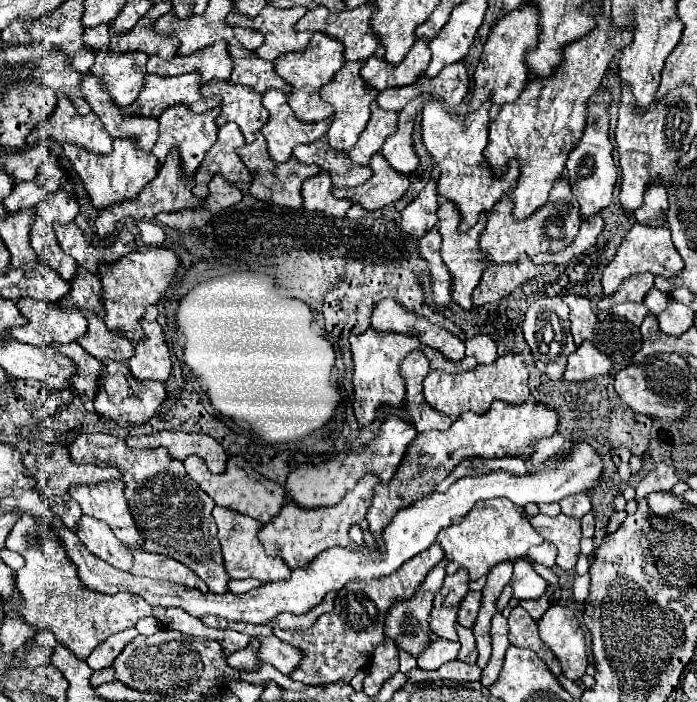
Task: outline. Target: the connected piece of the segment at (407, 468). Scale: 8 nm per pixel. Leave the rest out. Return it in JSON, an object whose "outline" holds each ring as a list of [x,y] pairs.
{"outline":[[[494,401],[490,411],[484,415],[464,413],[446,431],[418,433],[412,445],[408,445],[408,453],[402,459],[392,481],[388,485],[382,483],[376,485],[372,507],[368,511],[368,523],[376,539],[376,547],[384,551],[382,531],[384,527],[388,527],[394,513],[398,513],[406,505],[414,505],[416,499],[430,497],[436,491],[436,485],[444,481],[458,463],[476,457],[484,457],[484,459],[518,457],[522,461],[528,461],[534,453],[536,443],[556,433],[556,425],[558,425],[558,413],[548,405],[536,401],[526,401],[522,405]]]}

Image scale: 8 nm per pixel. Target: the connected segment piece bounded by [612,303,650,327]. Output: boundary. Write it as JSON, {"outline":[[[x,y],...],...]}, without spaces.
{"outline":[[[622,303],[622,305],[614,305],[614,307],[612,307],[612,313],[626,317],[626,319],[632,321],[636,327],[640,327],[642,321],[644,321],[644,317],[650,315],[650,313],[644,309],[642,303]]]}

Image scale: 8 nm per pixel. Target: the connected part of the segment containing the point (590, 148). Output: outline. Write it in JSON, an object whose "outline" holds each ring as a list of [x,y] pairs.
{"outline":[[[600,89],[590,101],[588,101],[588,125],[584,129],[584,135],[580,143],[572,149],[566,161],[568,169],[568,179],[572,181],[572,195],[580,203],[580,217],[586,221],[588,217],[600,213],[604,207],[610,205],[612,201],[612,191],[616,185],[616,167],[612,159],[612,143],[608,137],[608,103],[610,103],[610,91]]]}

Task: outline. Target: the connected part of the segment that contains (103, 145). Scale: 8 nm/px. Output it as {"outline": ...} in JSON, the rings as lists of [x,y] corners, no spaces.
{"outline":[[[58,93],[56,97],[56,111],[50,115],[45,125],[39,127],[40,137],[54,140],[58,145],[70,143],[80,149],[88,149],[90,153],[112,153],[112,139],[108,133],[104,133],[106,129],[102,127],[100,119],[94,113],[86,117],[78,115],[64,93]]]}

